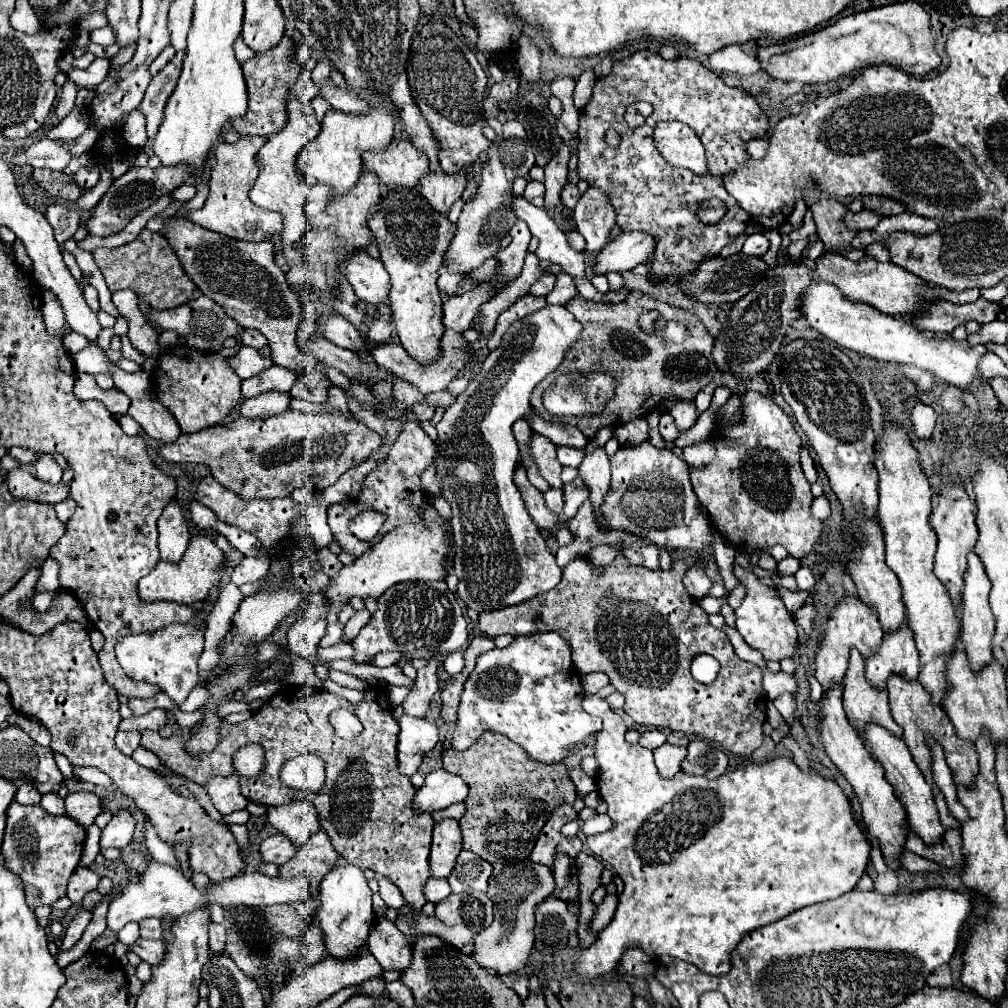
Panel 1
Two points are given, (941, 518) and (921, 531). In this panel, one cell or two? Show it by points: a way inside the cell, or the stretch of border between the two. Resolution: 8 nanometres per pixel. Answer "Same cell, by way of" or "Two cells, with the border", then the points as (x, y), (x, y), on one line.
Two cells, with the border (933, 511), (930, 516), (930, 522), (937, 534), (937, 550), (933, 571), (938, 580), (946, 586), (950, 598), (955, 604)

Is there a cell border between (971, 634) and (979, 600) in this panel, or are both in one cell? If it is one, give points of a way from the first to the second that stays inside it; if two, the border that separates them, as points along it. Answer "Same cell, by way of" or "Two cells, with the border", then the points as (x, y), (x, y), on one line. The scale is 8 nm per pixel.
Same cell, by way of (975, 617)

